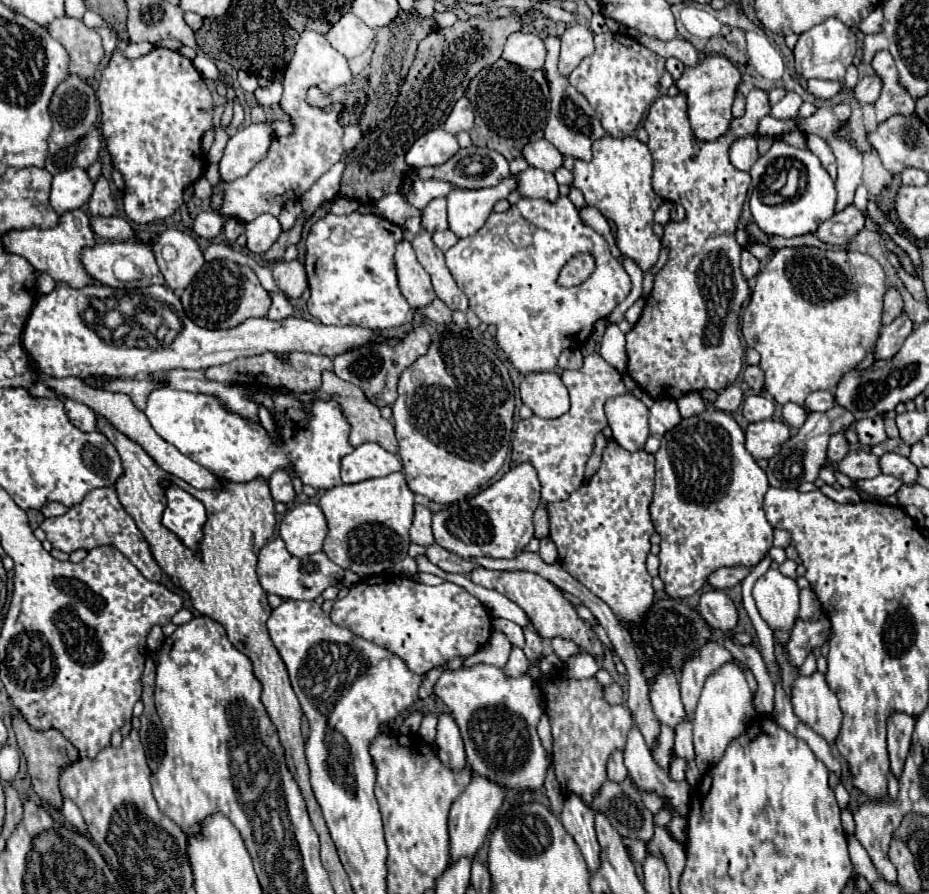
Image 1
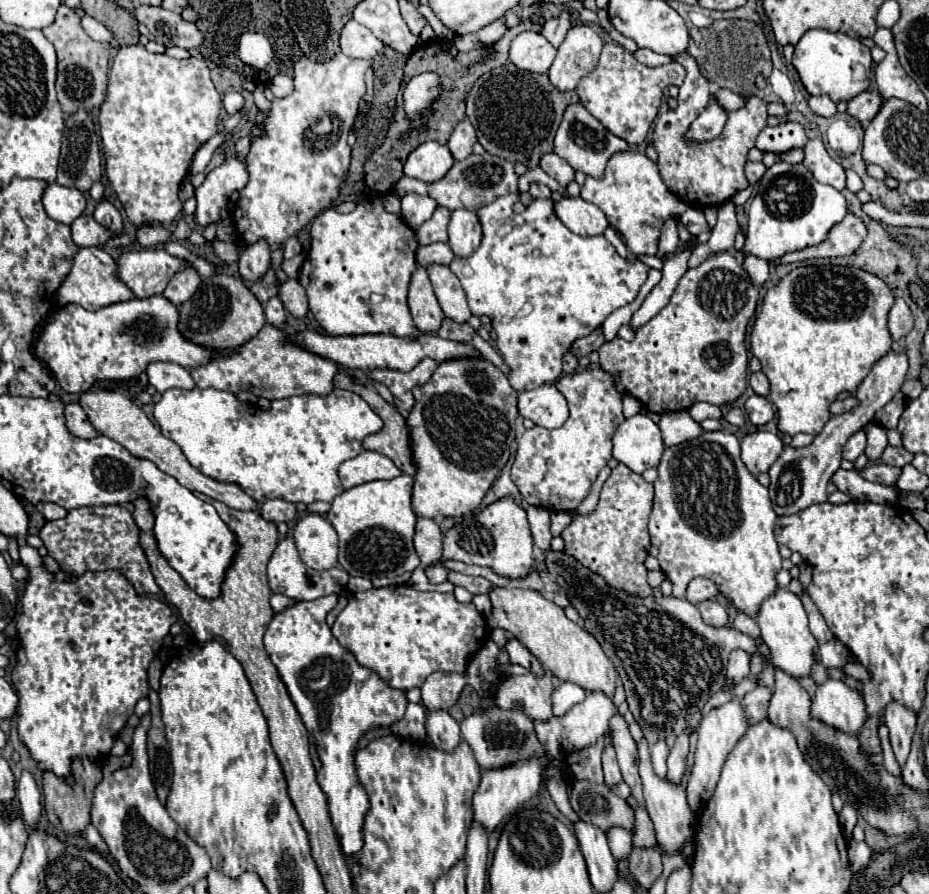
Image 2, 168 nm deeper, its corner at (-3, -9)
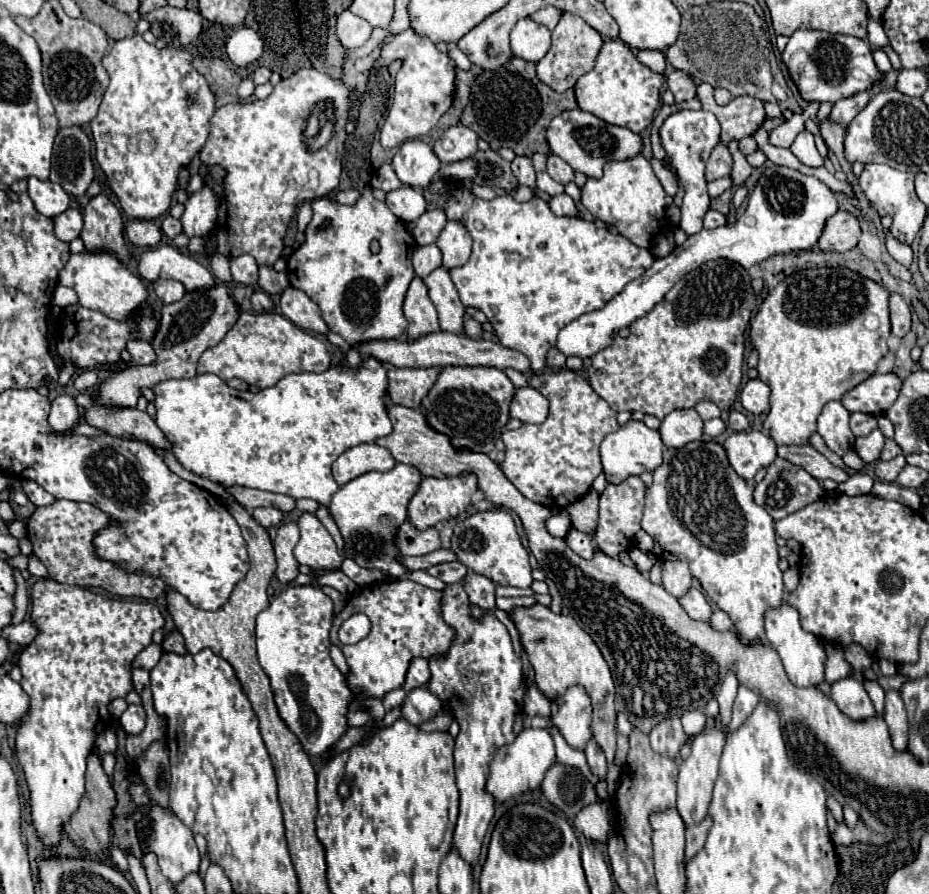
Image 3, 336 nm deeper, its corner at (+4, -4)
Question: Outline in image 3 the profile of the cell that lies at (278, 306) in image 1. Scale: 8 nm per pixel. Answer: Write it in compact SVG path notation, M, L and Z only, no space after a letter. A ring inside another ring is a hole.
M260 289L254 291L254 295L250 297L250 301L252 301L252 309L256 313L260 313L260 311L272 311L272 299L270 299L270 295L264 293L264 291L260 291Z

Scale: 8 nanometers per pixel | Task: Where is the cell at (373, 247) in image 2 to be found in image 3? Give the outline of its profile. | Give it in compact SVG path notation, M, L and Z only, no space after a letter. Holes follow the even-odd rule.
M370 187L352 207L332 199L312 201L312 221L304 231L304 243L288 257L290 285L302 289L322 311L330 331L342 335L350 345L398 339L408 321L402 313L402 303L410 281L414 279L412 253L416 249L414 237L388 211L384 201L372 197ZM330 219L332 225L324 231L320 225ZM372 239L380 241L380 251L372 253Z

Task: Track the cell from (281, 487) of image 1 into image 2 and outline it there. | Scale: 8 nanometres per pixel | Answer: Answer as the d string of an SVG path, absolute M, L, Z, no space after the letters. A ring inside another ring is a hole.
M271 498L261 506L261 514L263 514L263 518L279 524L279 522L293 520L297 516L297 510L295 510L295 504L287 502L283 498Z

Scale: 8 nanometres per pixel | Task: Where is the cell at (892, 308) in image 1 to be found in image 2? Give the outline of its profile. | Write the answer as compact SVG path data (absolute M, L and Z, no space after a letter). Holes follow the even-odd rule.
M895 298L895 304L889 310L889 332L893 340L905 338L911 332L911 328L913 328L913 314L909 306L905 304L905 300Z

